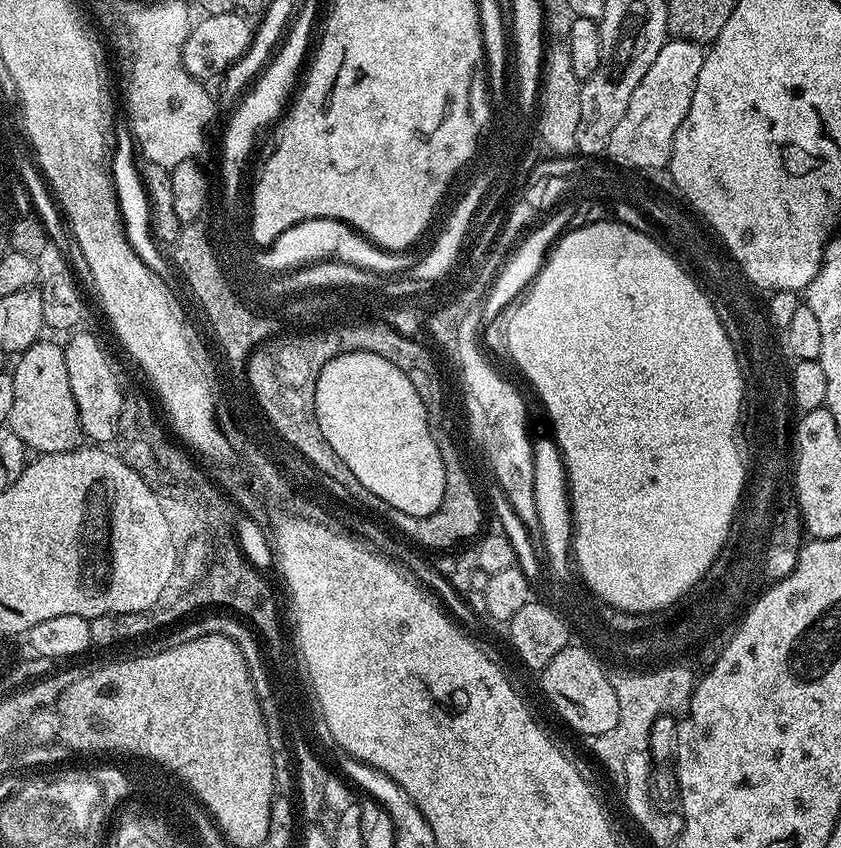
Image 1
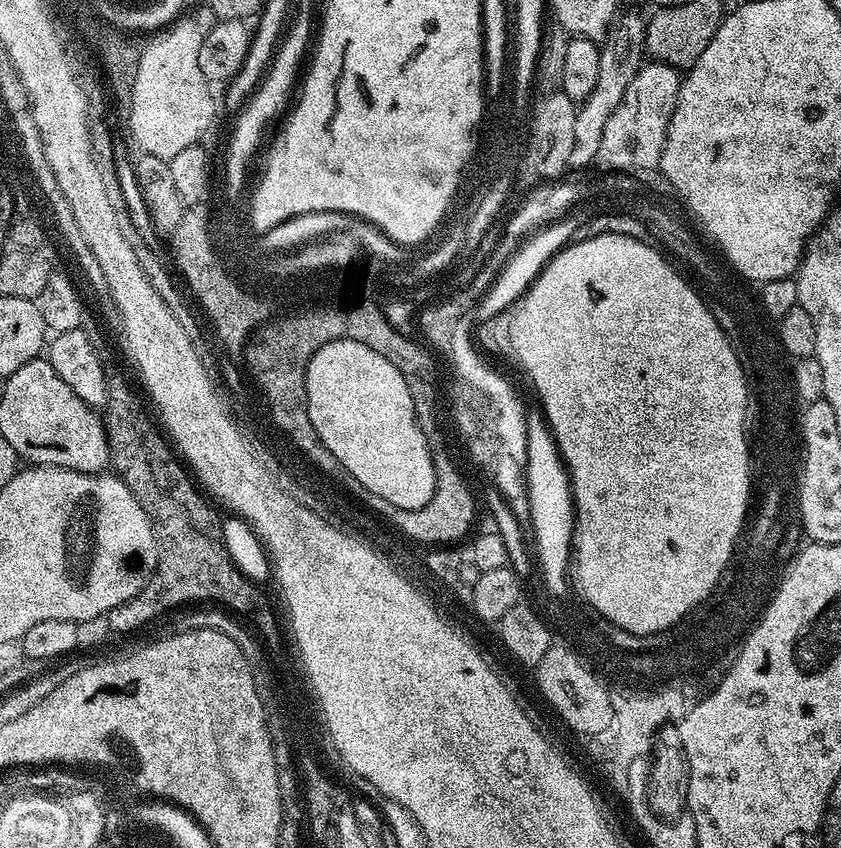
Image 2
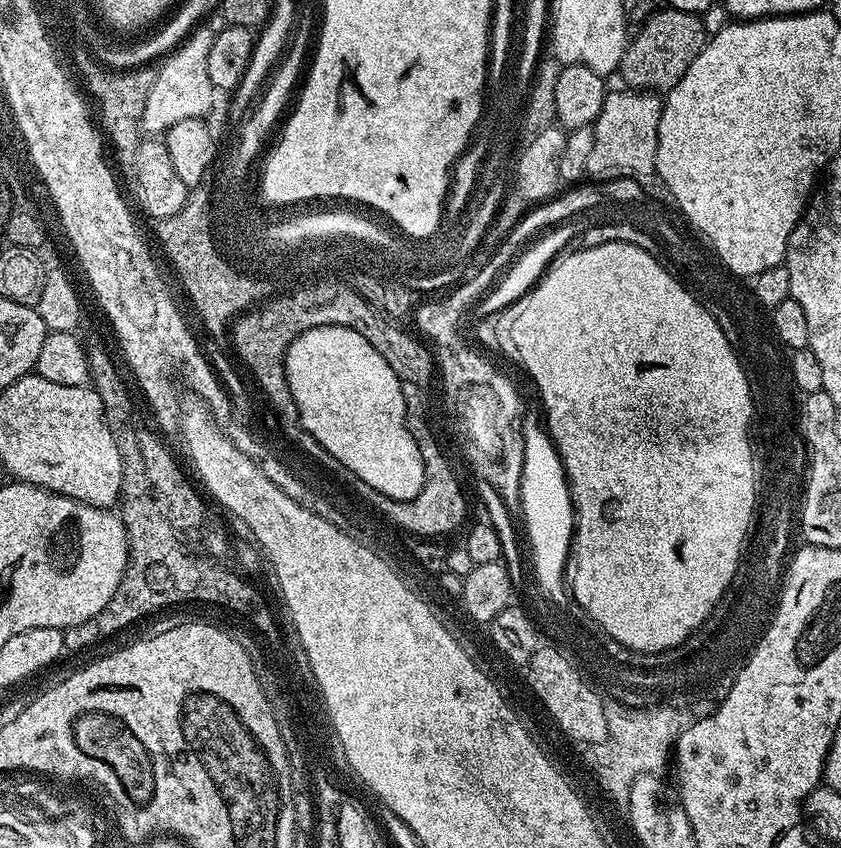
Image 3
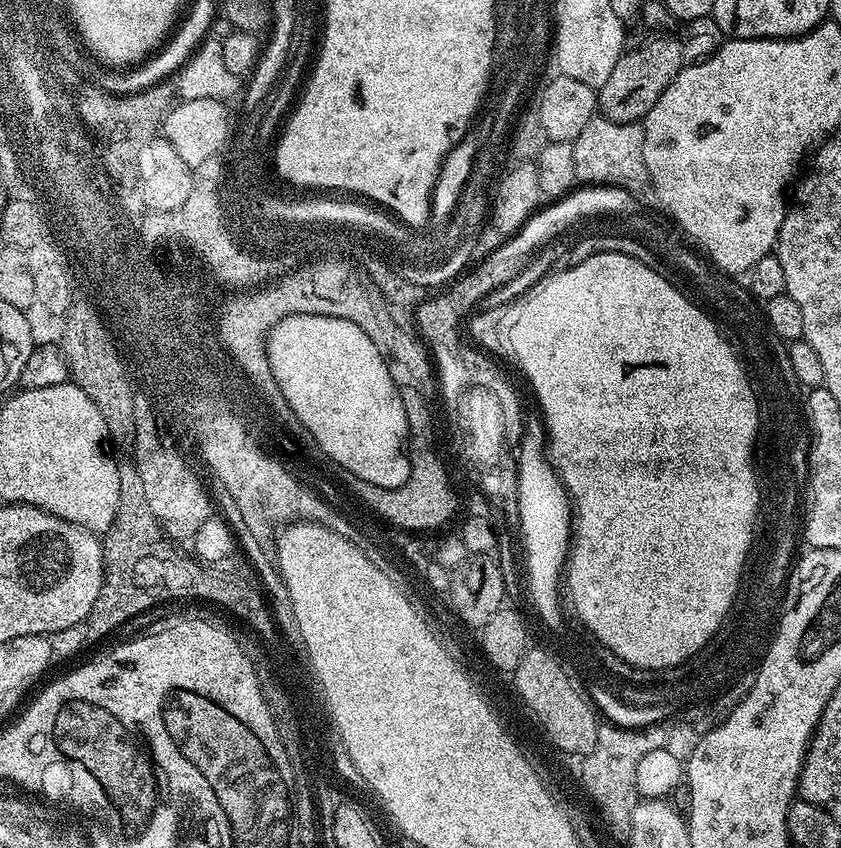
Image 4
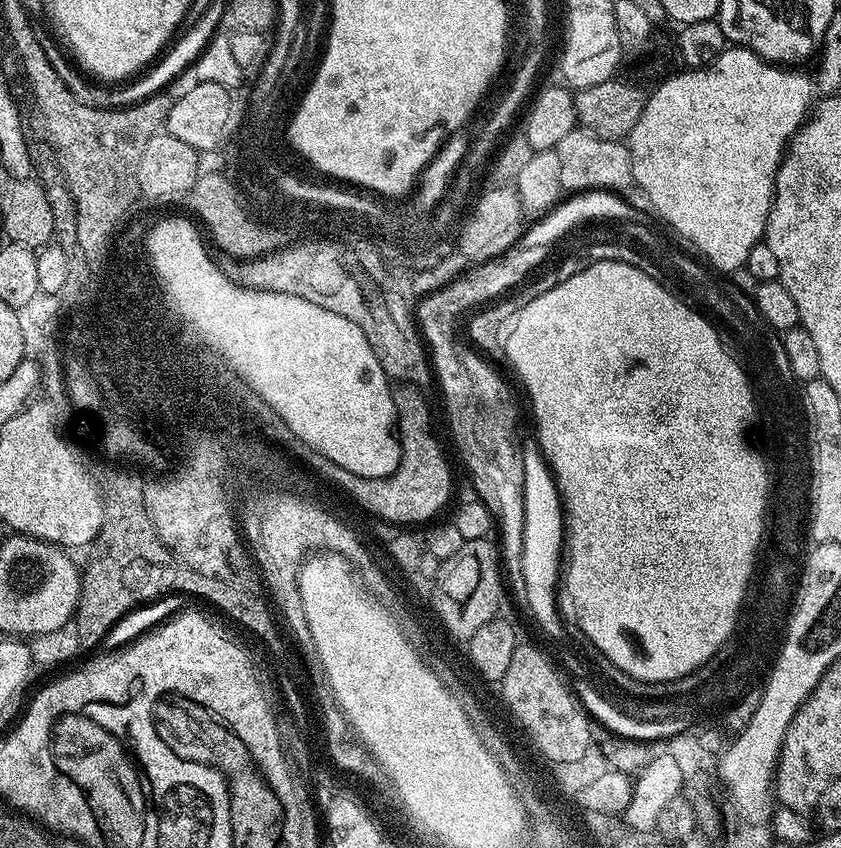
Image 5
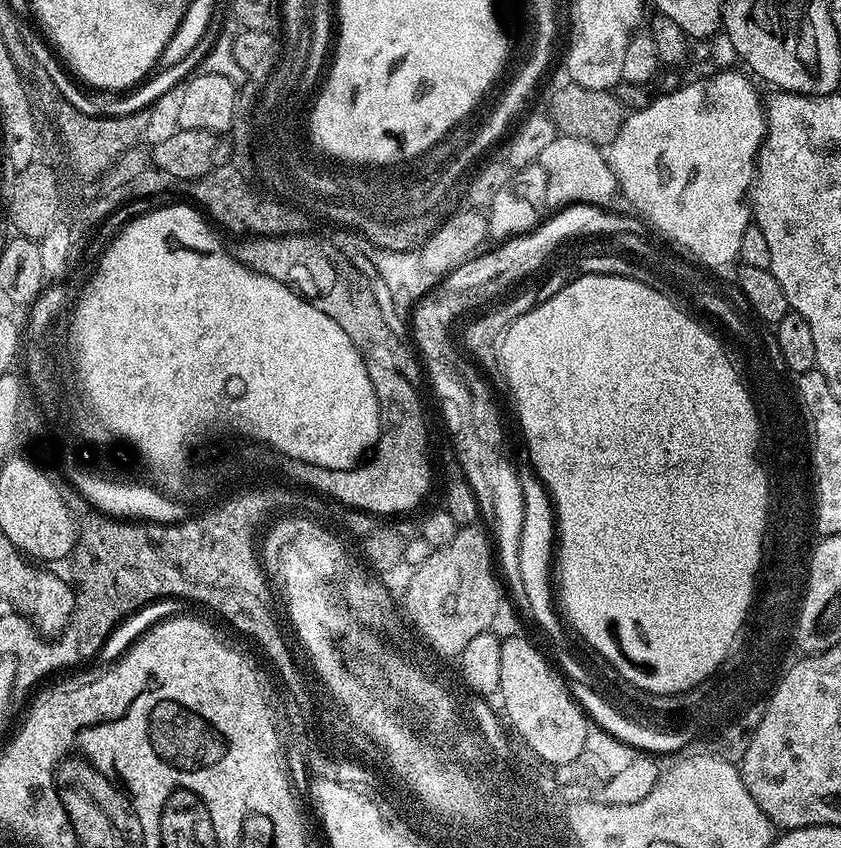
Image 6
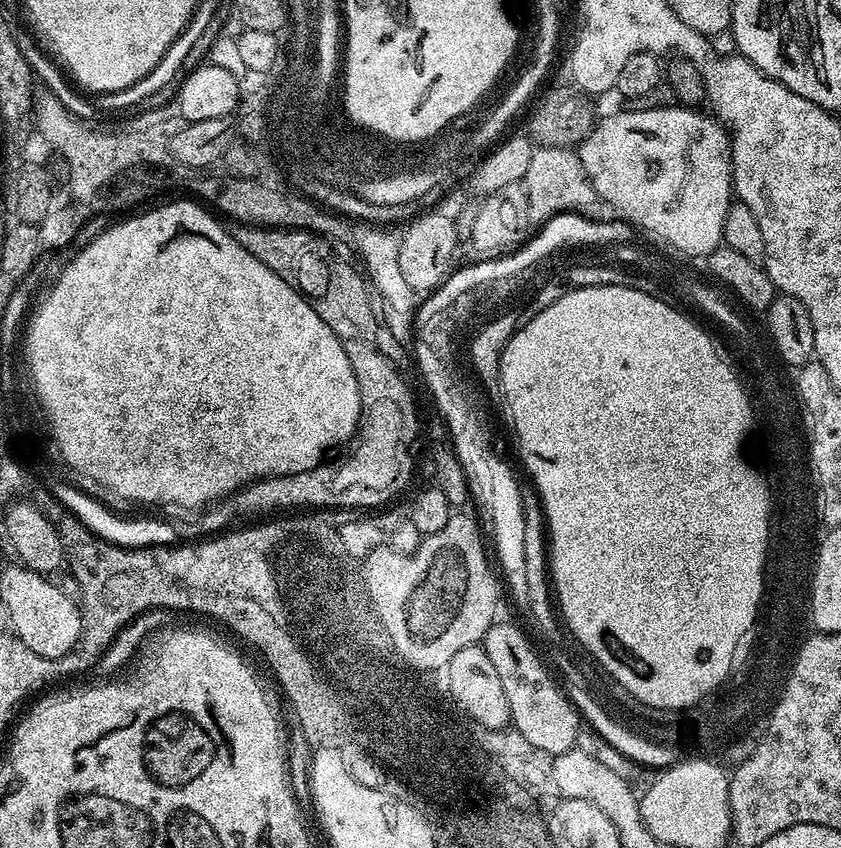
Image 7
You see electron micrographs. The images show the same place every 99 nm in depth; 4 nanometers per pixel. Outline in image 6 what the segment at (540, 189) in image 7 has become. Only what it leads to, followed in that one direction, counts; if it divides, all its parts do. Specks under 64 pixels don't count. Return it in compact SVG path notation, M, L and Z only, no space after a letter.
M558 134L546 150L542 150L539 163L548 175L545 205L552 210L560 210L573 204L616 203L615 181L604 166L598 151L599 145L592 144L586 138L574 138Z

